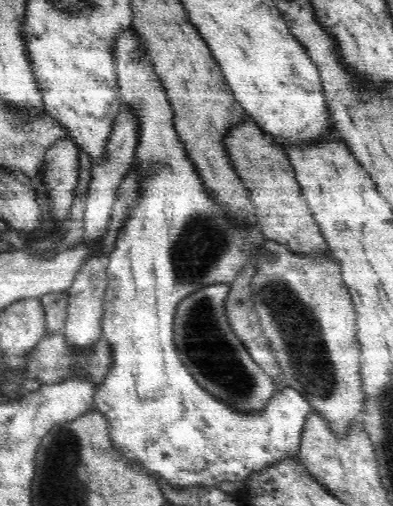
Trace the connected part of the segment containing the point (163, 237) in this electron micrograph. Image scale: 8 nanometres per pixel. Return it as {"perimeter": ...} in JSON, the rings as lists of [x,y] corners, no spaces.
{"perimeter":[[[132,26],[123,29],[121,34],[116,39],[113,54],[117,86],[121,107],[131,109],[137,117],[139,143],[132,166],[142,185],[138,203],[129,211],[109,253],[102,329],[106,342],[112,346],[112,367],[104,375],[103,383],[96,387],[94,404],[108,421],[113,445],[129,461],[146,468],[154,478],[166,480],[178,490],[188,486],[219,487],[222,482],[245,483],[252,474],[299,455],[301,434],[312,411],[308,400],[296,389],[286,387],[275,393],[264,411],[243,413],[229,409],[205,391],[180,361],[173,342],[173,321],[178,304],[194,291],[214,283],[231,284],[252,259],[252,251],[261,247],[266,238],[259,224],[238,226],[234,218],[206,194],[200,174],[180,142],[172,120],[174,110],[143,43]]]}

